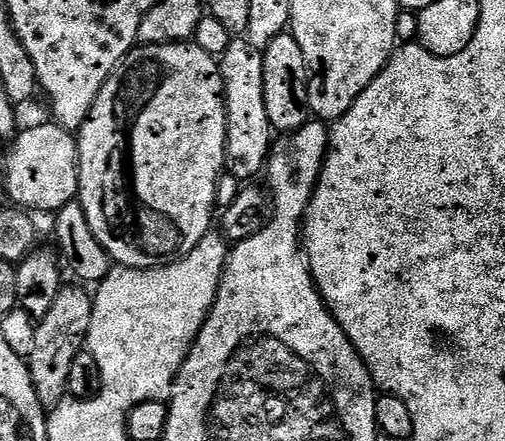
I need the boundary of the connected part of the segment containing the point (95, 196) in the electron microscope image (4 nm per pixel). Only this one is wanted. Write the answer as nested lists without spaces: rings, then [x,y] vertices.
[[[175,41],[173,43],[143,43],[135,46],[134,50],[129,51],[119,63],[118,67],[108,77],[108,81],[100,89],[100,93],[96,97],[96,101],[90,107],[90,116],[84,121],[84,125],[77,132],[78,141],[78,197],[77,202],[81,203],[84,213],[88,217],[88,225],[92,225],[92,233],[96,233],[96,241],[100,241],[100,245],[104,245],[104,249],[109,253],[111,260],[119,267],[163,267],[165,263],[173,263],[176,259],[181,259],[192,249],[196,249],[196,245],[211,230],[210,218],[213,217],[214,211],[216,215],[216,185],[218,179],[224,174],[226,166],[226,94],[224,93],[224,85],[222,84],[222,68],[219,60],[215,56],[210,55],[204,49],[200,49],[197,43],[193,41]]]

